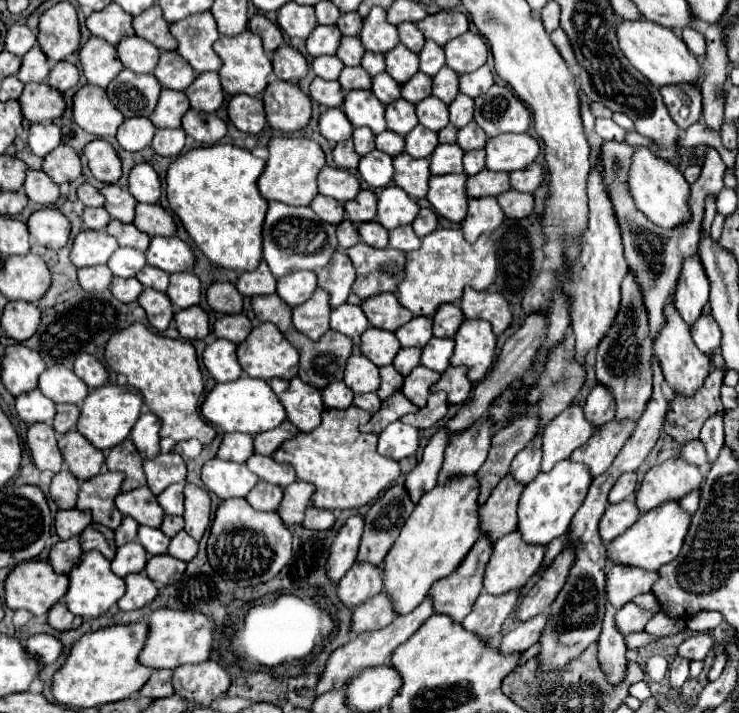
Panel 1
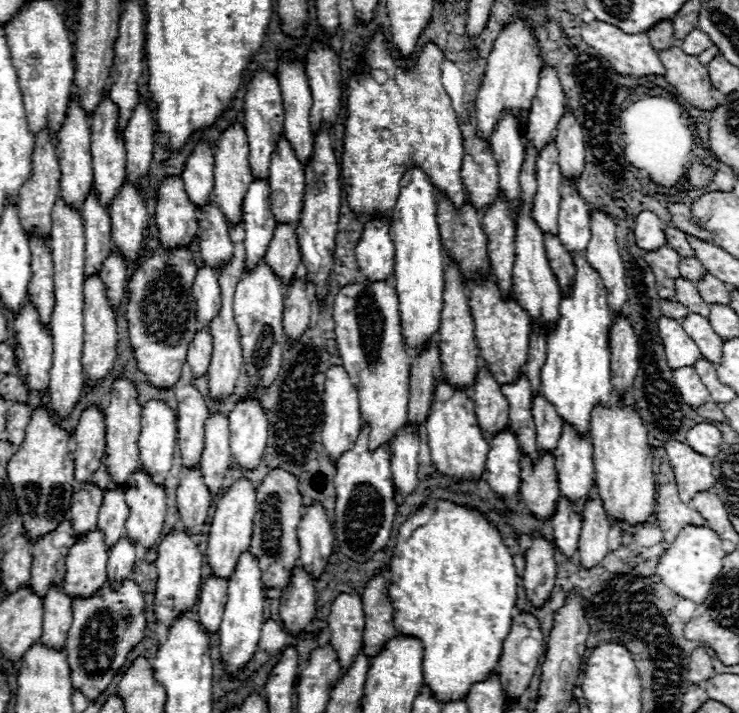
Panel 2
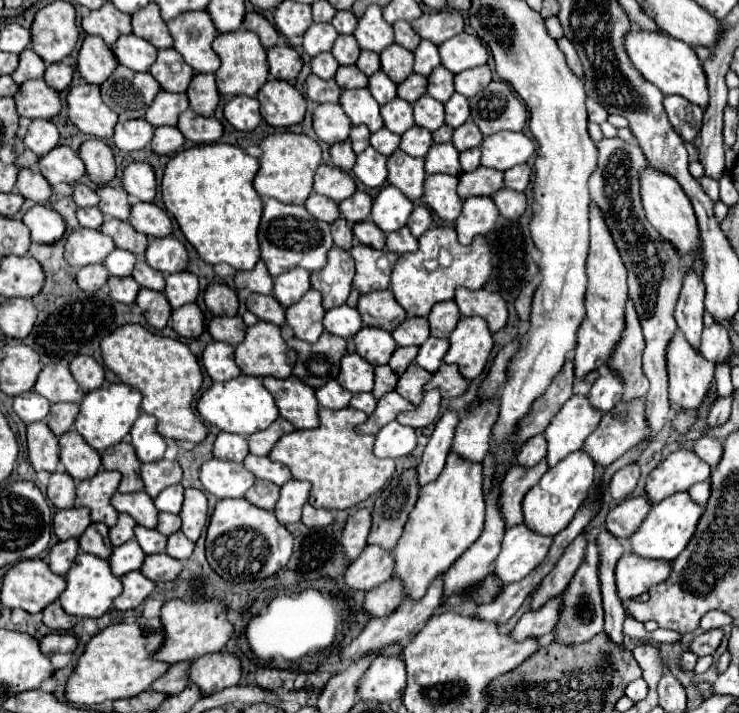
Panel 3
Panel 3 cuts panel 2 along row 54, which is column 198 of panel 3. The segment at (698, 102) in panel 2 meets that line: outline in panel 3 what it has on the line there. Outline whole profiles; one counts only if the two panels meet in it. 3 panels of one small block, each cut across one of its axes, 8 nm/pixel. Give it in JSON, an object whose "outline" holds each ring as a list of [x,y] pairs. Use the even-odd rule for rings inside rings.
{"outline":[[[224,652],[202,656],[188,668],[188,680],[200,688],[202,696],[210,696],[224,688],[236,686],[240,676],[240,658]]]}

